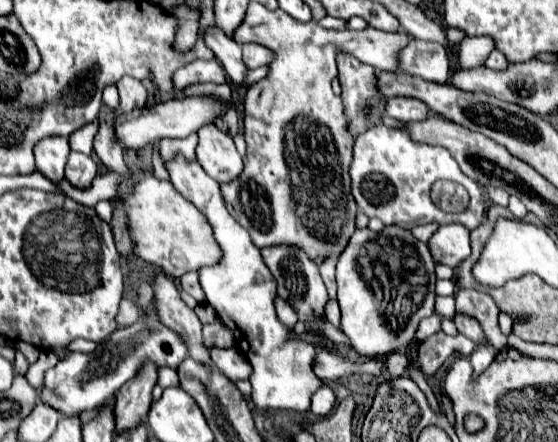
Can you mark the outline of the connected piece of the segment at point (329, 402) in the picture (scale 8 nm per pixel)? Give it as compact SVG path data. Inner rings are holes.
M321 386L321 388L313 394L313 398L311 398L311 410L313 410L313 414L317 414L317 416L329 414L331 408L333 408L333 404L335 404L335 394L333 394L333 390L331 390L329 386Z

